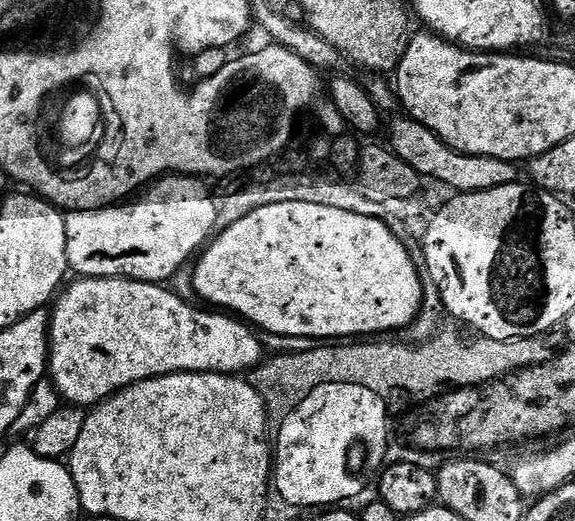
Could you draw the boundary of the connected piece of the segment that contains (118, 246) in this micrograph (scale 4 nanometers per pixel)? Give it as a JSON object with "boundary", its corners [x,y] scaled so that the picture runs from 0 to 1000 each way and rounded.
{"boundary":[[[283,338],[243,388],[118,409],[122,524],[137,534],[228,534],[233,541],[289,543],[355,478],[374,441],[377,388],[346,349],[351,347],[339,338]]]}

